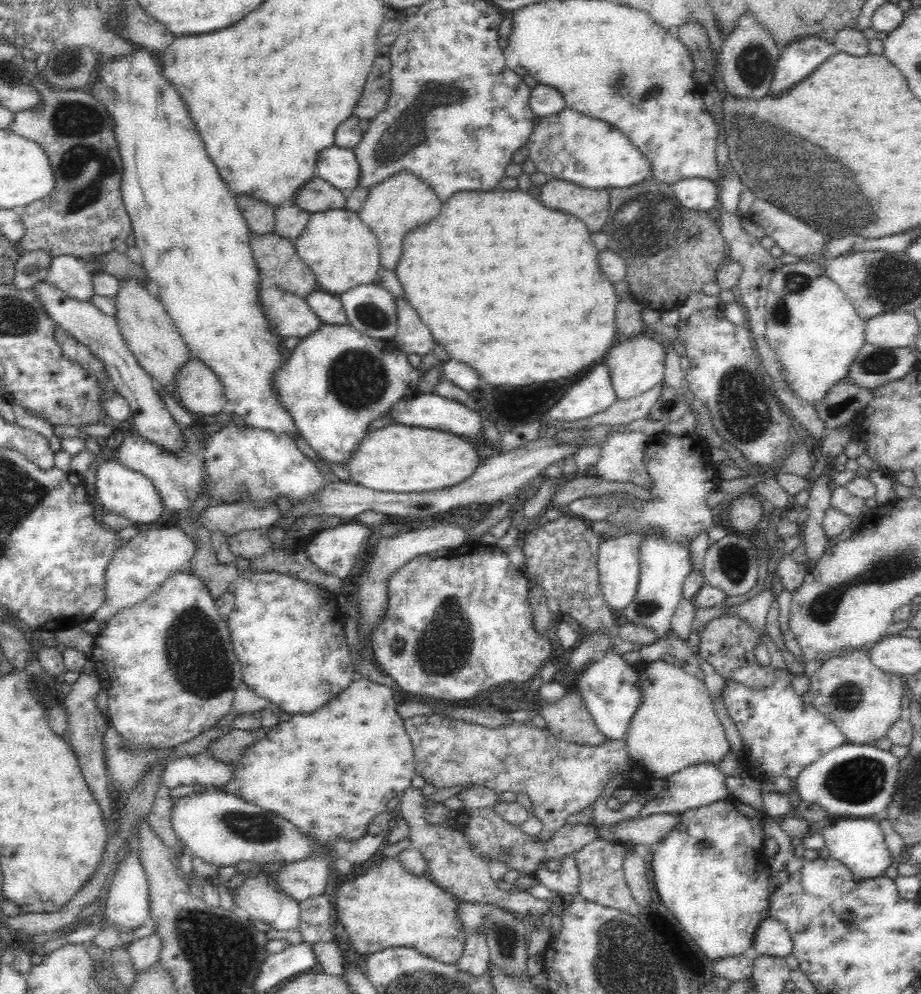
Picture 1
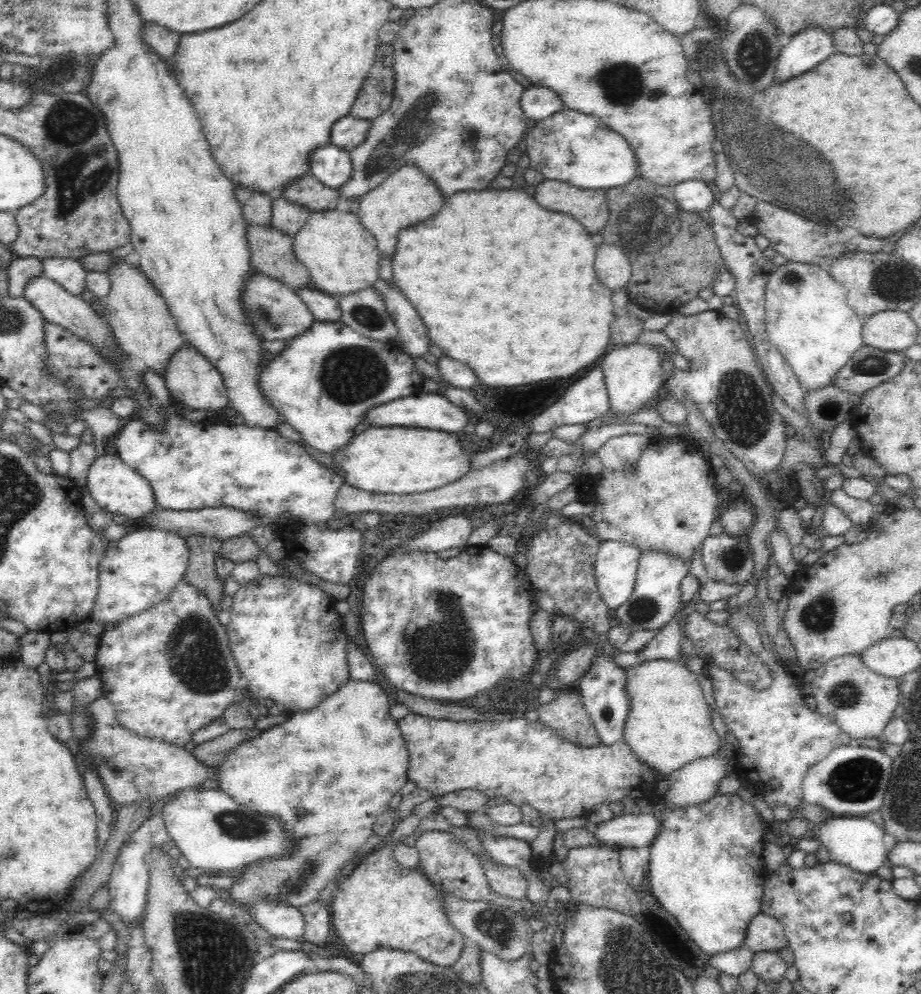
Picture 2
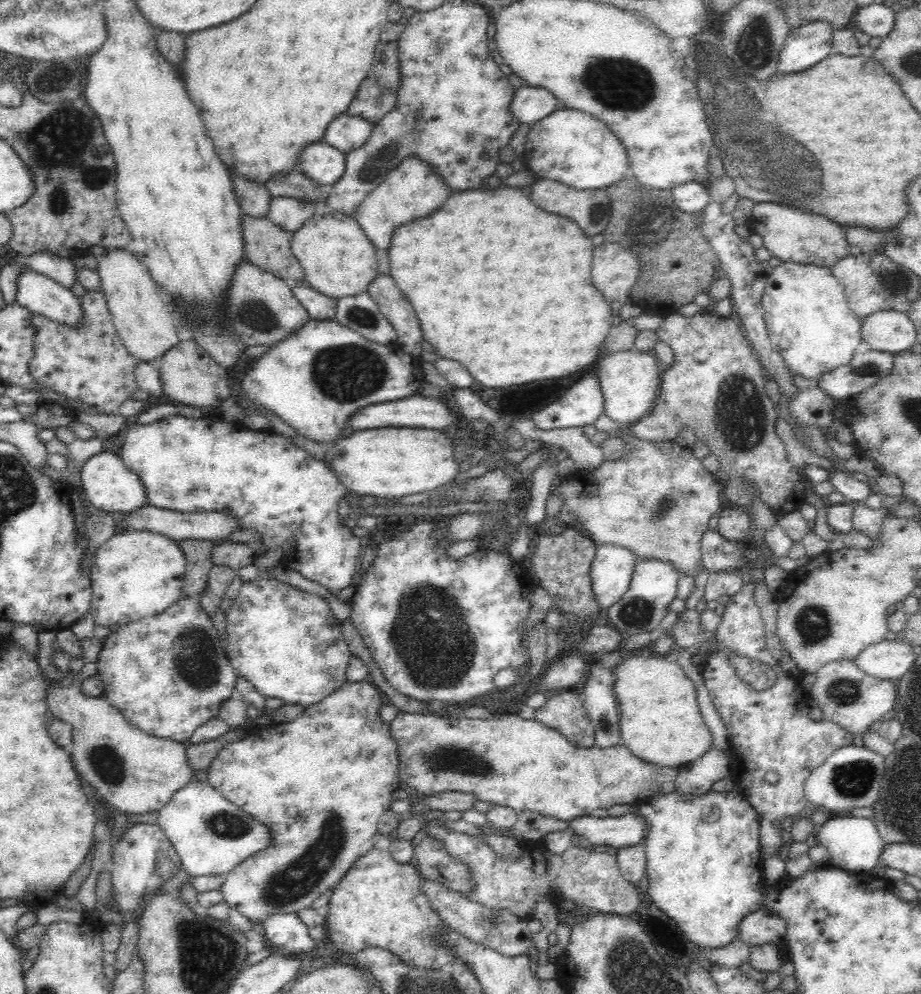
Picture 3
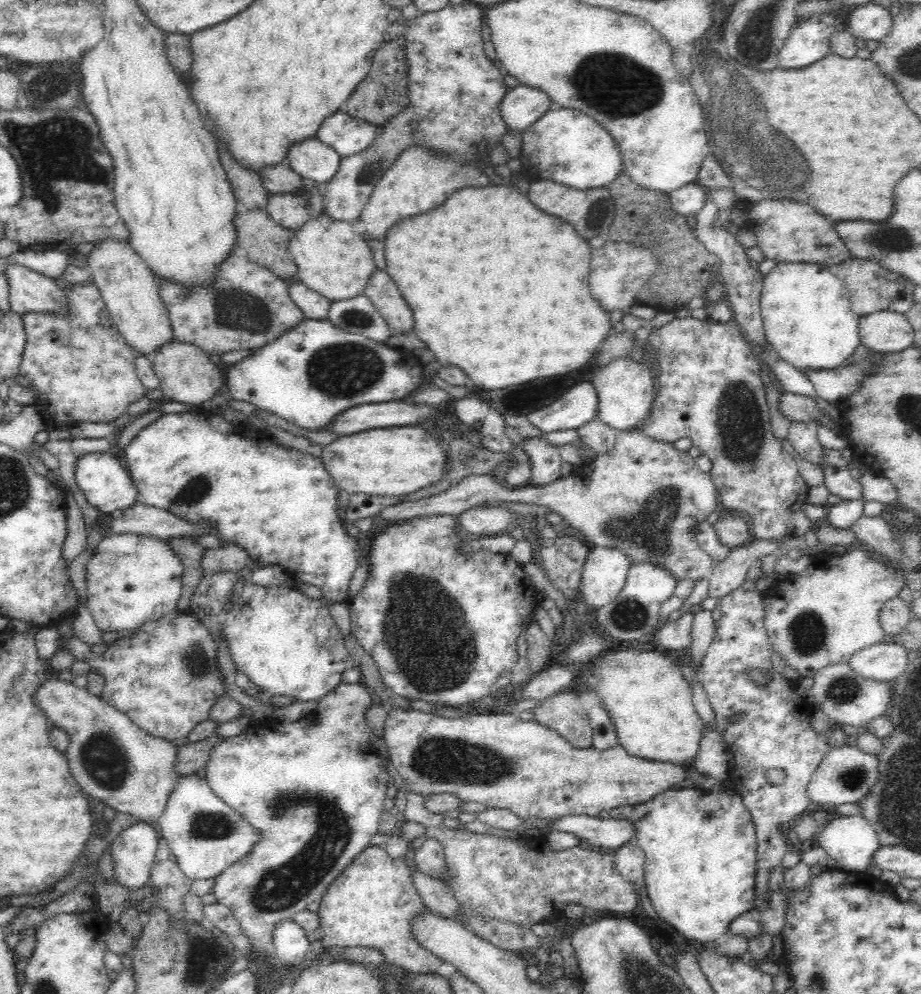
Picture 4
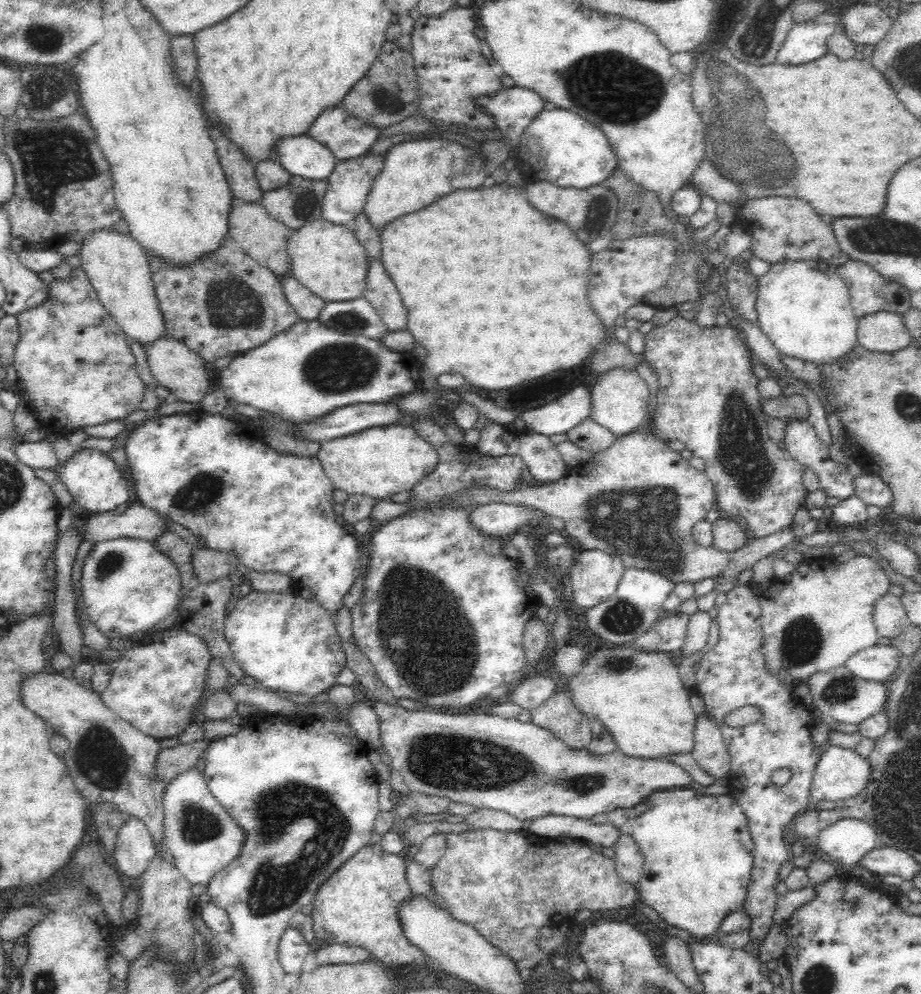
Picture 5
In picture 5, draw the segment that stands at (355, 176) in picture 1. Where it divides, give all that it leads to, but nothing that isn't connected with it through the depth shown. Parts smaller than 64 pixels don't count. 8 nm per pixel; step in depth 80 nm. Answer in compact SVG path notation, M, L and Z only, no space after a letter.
M307 133L284 136L274 142L271 160L278 162L291 176L325 180L333 172L336 157Z

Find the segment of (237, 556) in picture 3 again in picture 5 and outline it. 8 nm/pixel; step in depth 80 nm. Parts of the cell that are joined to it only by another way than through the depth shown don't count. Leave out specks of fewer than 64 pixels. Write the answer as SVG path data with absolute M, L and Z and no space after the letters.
M194 547L190 565L199 584L209 583L233 573L238 566L238 557L234 557L232 553L210 550L206 547Z

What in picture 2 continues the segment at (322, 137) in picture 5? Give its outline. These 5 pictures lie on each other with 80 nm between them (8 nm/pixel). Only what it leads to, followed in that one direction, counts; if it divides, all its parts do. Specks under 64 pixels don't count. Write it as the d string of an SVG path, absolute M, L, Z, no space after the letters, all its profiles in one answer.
M350 114L334 122L330 130L328 144L351 151L355 146L362 144L368 134L370 122L366 119L356 118Z

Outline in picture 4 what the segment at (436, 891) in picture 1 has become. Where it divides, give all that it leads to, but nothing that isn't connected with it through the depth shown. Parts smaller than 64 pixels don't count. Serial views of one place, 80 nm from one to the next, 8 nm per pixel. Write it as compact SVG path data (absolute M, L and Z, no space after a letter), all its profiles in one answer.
M368 845L354 861L334 880L320 900L319 931L322 949L332 946L358 946L376 949L384 955L384 962L402 966L410 972L433 974L441 965L440 959L422 947L413 936L412 924L416 914L424 912L425 906L411 878L411 862L407 858L392 858L378 845Z

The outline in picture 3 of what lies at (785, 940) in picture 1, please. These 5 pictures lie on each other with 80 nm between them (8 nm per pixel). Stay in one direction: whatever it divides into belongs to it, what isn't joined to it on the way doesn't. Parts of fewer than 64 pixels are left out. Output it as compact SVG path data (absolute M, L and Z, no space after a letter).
M764 907L742 919L737 927L737 937L749 947L767 943L777 945L780 939L785 936L786 922L780 915L770 913Z

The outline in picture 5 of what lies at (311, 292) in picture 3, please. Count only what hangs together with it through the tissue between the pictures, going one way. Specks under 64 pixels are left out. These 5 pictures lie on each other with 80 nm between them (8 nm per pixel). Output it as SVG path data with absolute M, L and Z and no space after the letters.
M290 274L281 276L280 283L282 283L282 290L288 304L294 307L298 318L314 320L318 316L318 312L324 308L326 301L312 294Z

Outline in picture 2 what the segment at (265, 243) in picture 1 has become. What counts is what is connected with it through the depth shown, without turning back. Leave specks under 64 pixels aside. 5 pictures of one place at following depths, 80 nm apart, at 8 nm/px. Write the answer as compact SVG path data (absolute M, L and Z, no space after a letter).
M246 224L246 240L250 249L250 264L260 274L271 276L295 291L310 286L310 273L293 251L293 237L269 224Z

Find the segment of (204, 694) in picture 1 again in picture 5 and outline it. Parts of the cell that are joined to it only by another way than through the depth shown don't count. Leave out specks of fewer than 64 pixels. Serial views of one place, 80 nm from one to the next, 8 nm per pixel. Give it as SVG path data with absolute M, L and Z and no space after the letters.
M182 625L142 635L134 639L131 648L123 652L118 662L112 663L114 672L110 684L101 692L103 703L144 734L157 739L176 737L194 721L194 710L202 698L202 686L211 661L206 643L192 633L186 633Z

